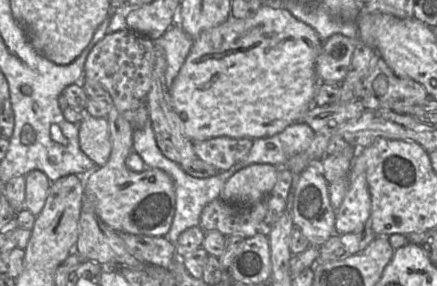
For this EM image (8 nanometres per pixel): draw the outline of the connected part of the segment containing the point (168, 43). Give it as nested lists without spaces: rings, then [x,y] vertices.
[[[173,24],[160,39],[154,42],[164,52],[166,60],[165,82],[168,89],[171,89],[193,46],[194,39],[179,24]]]

